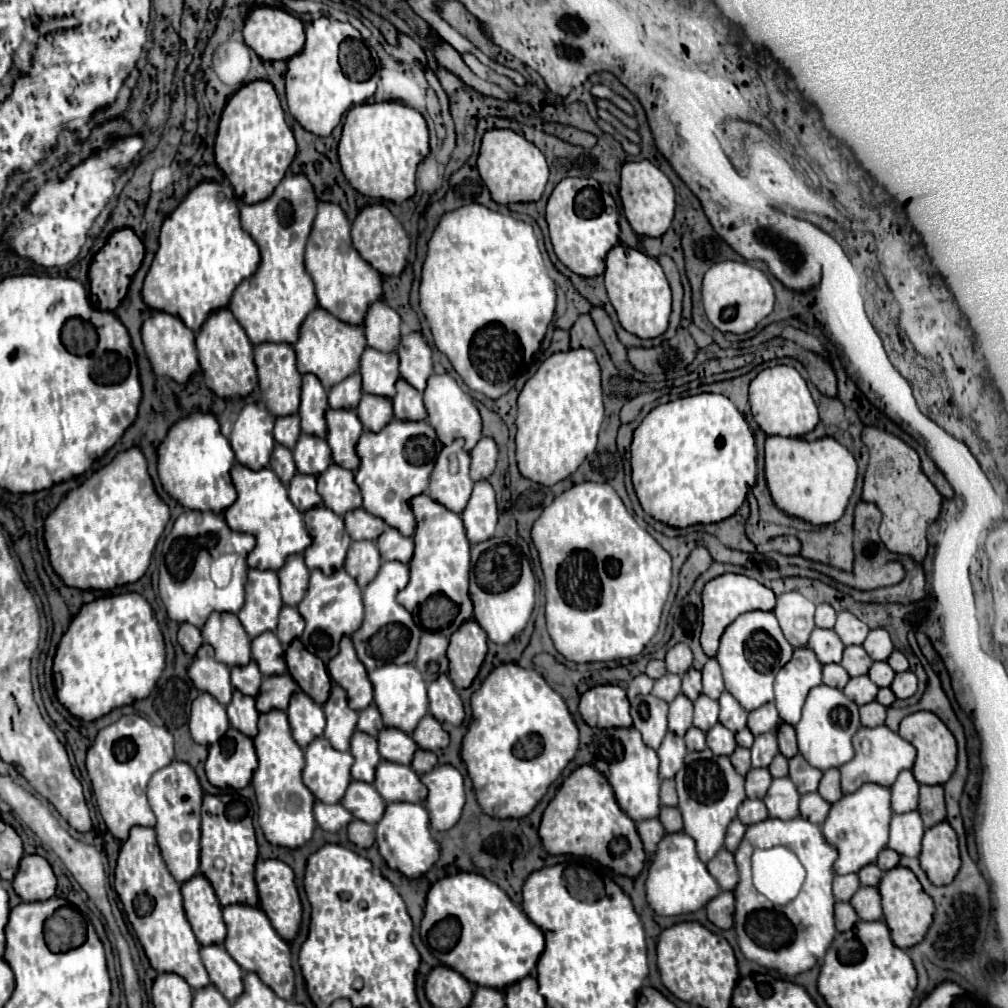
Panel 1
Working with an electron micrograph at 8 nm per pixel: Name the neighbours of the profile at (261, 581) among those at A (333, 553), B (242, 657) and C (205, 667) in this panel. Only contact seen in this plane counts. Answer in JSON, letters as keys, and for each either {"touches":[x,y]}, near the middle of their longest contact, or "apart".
{"A":"apart","B":{"touches":[243,627]},"C":"apart"}

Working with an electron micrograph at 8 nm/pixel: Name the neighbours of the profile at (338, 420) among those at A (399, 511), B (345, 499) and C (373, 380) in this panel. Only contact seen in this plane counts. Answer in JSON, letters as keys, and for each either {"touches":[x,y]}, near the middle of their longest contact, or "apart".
{"A":{"touches":[357,453]},"B":{"touches":[343,467]},"C":"apart"}

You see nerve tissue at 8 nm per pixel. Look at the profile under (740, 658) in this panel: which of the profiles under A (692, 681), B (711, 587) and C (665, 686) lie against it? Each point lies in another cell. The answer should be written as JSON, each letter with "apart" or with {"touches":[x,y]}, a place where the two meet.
{"A":"apart","B":{"touches":[734,620]},"C":"apart"}

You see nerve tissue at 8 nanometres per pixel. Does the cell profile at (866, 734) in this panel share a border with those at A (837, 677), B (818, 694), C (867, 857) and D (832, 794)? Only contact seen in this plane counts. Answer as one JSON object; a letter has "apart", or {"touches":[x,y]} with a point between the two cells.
{"A":"apart","B":{"touches":[853,747]},"C":{"touches":[867,783]},"D":{"touches":[840,780]}}

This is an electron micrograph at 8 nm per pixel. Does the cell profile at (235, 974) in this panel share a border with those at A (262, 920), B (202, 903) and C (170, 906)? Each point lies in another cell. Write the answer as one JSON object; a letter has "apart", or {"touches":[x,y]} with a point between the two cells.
{"A":{"touches":[233,958]},"B":{"touches":[211,944]},"C":{"touches":[204,966]}}

